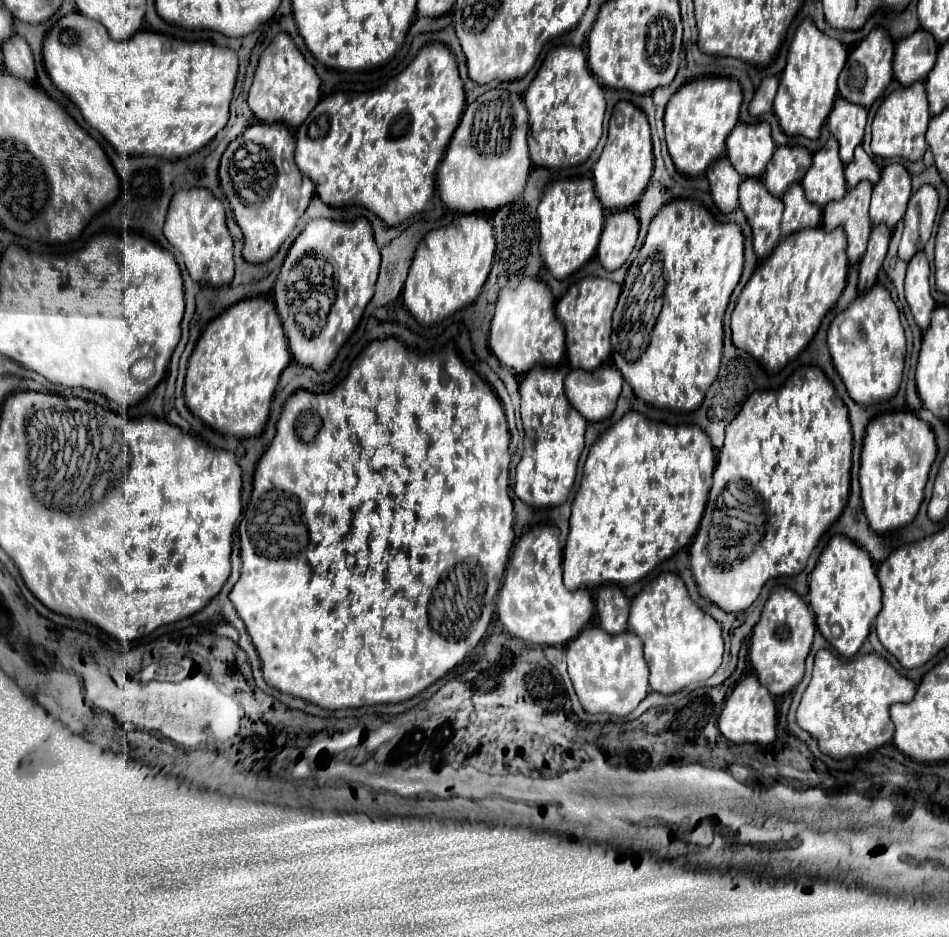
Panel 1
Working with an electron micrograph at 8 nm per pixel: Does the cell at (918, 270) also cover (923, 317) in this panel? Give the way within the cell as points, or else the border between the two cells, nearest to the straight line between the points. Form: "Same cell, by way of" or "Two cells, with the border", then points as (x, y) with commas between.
Same cell, by way of (928, 306)

